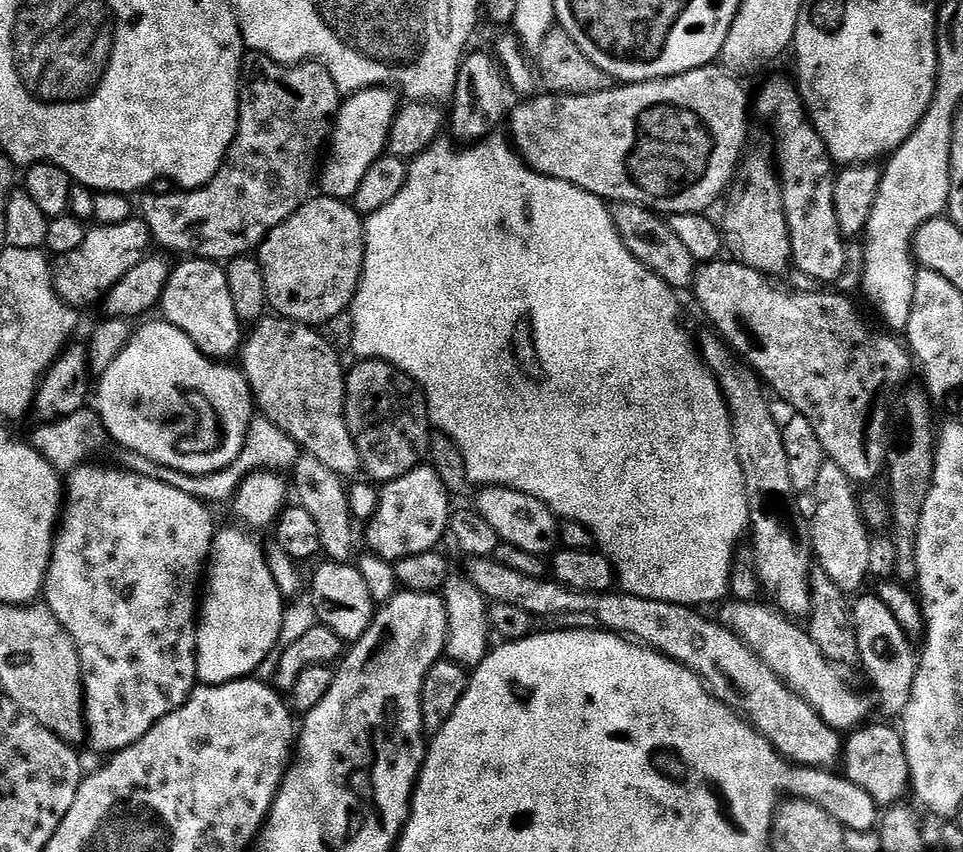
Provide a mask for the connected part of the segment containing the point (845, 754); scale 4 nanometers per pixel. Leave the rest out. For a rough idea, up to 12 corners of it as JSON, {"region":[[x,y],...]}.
{"region":[[856,726],[842,744],[843,771],[877,805],[910,784],[903,735]]}

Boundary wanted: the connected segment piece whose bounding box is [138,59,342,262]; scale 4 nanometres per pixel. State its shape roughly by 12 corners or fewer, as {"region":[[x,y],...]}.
{"region":[[265,59],[203,188],[139,197],[165,253],[251,253],[314,188],[341,90]]}

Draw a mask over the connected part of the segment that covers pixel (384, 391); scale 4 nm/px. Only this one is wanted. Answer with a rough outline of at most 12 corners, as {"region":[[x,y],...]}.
{"region":[[384,360],[344,382],[344,423],[369,481],[428,455],[428,403]]}

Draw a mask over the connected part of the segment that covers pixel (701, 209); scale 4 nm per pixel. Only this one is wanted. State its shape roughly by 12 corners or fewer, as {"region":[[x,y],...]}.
{"region":[[723,67],[536,94],[511,109],[538,174],[704,214],[750,96]]}

